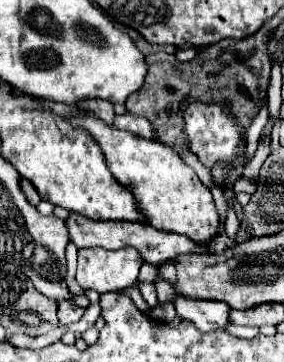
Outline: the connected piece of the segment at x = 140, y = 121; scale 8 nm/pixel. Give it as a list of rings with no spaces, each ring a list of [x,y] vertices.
[[[133,113],[117,115],[113,125],[119,127],[119,129],[125,129],[125,131],[131,131],[131,133],[135,133],[139,137],[145,137],[145,139],[153,139],[155,137],[151,123],[145,117],[139,117],[139,115],[133,115]]]

